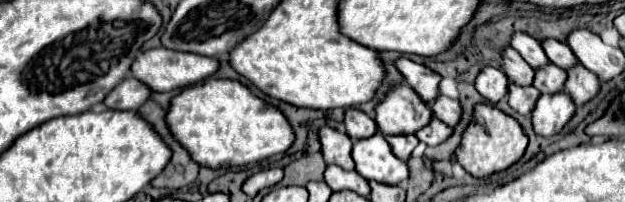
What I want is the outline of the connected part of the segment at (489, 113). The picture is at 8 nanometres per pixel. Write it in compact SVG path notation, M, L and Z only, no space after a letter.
M479 104L479 106L475 106L471 124L463 132L463 140L461 140L459 148L455 150L455 156L457 156L457 162L471 176L485 178L485 176L491 176L491 174L501 172L501 170L509 168L511 164L515 164L525 154L527 142L529 142L529 138L525 136L525 132L521 130L521 126L515 118L503 114L501 110L497 110L491 104Z

